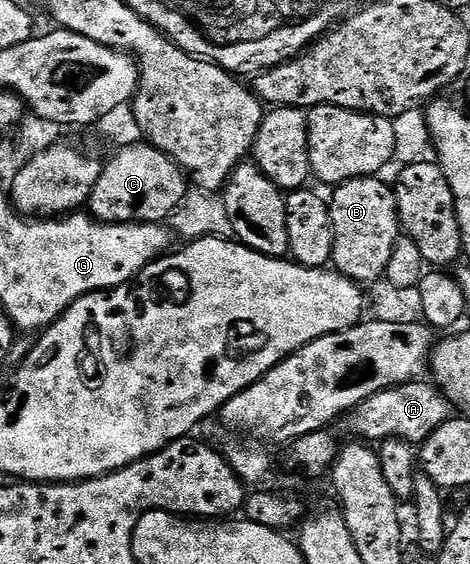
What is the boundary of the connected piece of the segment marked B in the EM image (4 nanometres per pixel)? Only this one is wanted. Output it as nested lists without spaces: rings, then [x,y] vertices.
[[[373,176],[357,177],[351,181],[345,181],[343,185],[339,185],[333,190],[334,198],[331,196],[328,201],[332,215],[332,227],[334,228],[333,268],[359,283],[374,281],[377,277],[378,280],[385,278],[388,259],[392,259],[392,251],[400,236],[398,204],[394,198],[393,188],[378,180],[382,179]]]

